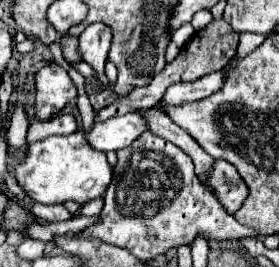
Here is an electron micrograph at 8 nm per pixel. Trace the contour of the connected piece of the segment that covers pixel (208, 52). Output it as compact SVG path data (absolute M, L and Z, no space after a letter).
M212 20L204 30L196 32L190 42L186 42L182 48L180 48L180 54L170 62L166 64L166 68L154 76L154 80L146 86L146 88L136 88L130 96L126 96L124 100L118 100L114 102L112 106L106 106L102 108L98 114L96 114L96 120L106 120L110 116L120 116L120 114L126 114L126 112L136 112L136 110L146 110L146 108L152 108L156 104L162 102L162 96L166 92L168 86L176 84L176 82L194 82L210 72L216 72L216 70L222 70L228 60L236 54L236 48L238 48L238 32L234 32L230 28L230 24L226 20Z

